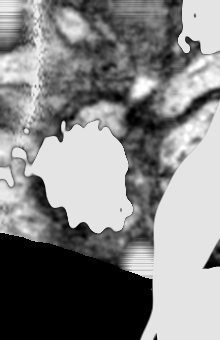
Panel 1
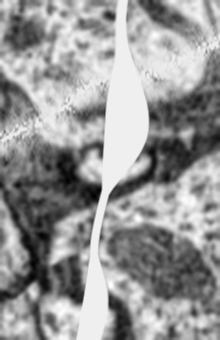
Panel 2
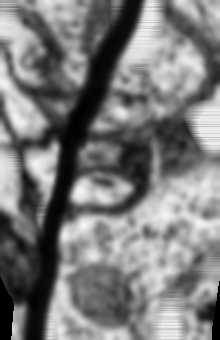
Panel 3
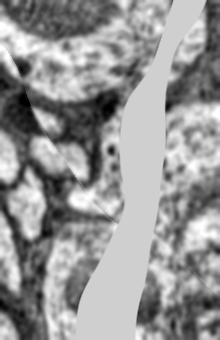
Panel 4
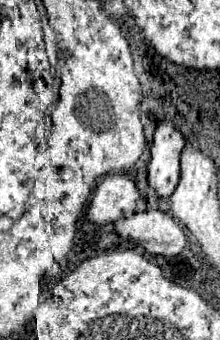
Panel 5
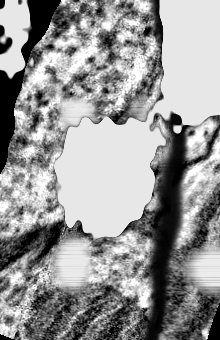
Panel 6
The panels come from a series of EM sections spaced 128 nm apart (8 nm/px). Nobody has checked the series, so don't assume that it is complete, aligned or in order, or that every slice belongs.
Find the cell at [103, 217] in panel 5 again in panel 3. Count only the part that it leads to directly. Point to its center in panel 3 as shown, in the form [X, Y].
[99, 190]

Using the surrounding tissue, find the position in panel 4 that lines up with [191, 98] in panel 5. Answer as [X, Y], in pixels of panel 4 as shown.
[2, 278]

